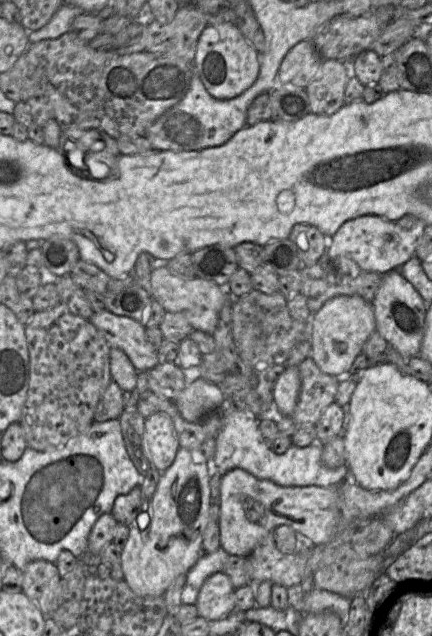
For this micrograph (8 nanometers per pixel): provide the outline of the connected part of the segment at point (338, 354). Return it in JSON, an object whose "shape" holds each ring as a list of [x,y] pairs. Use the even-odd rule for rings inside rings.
{"shape":[[[340,295],[326,301],[312,315],[311,357],[326,374],[343,377],[355,358],[362,353],[368,337],[376,330],[372,303],[358,295]]]}

